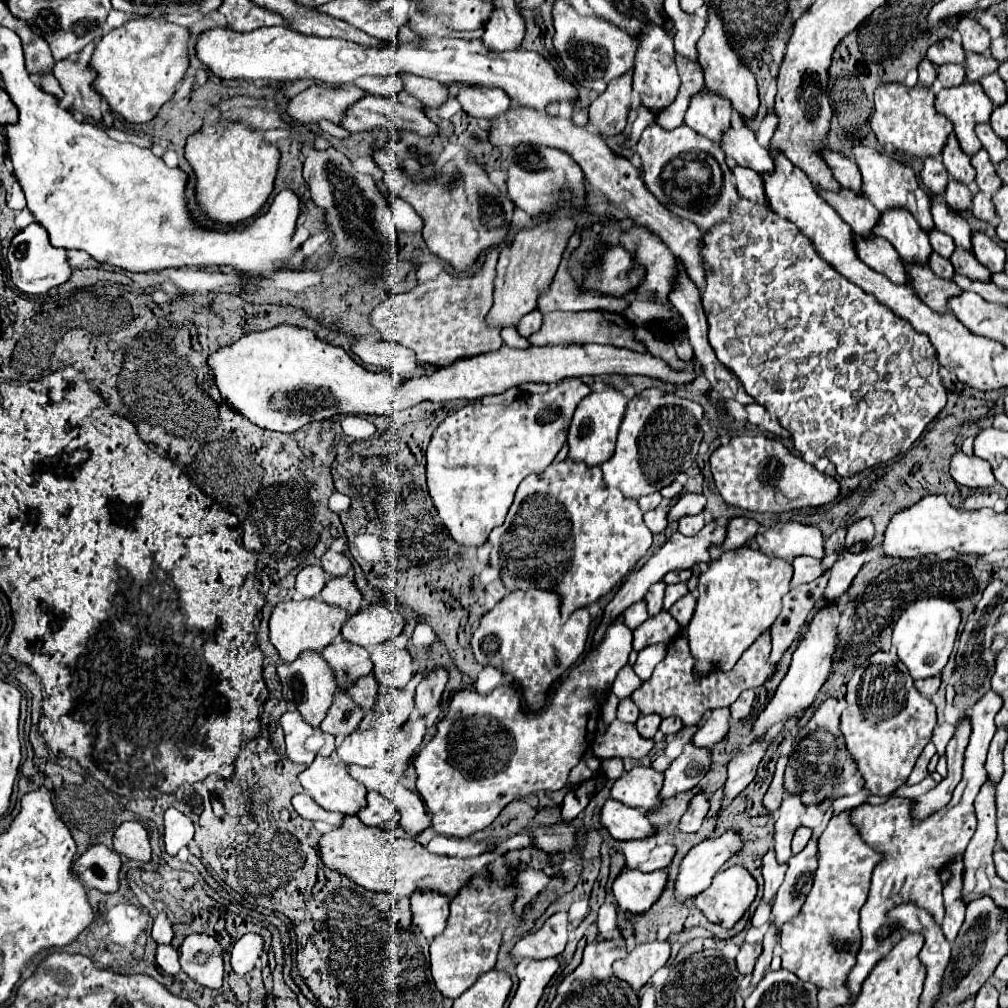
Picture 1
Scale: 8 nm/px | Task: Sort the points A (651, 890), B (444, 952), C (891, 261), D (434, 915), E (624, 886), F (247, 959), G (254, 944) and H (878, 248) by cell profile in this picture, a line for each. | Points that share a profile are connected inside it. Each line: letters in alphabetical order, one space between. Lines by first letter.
A E
B
C H
D
F G

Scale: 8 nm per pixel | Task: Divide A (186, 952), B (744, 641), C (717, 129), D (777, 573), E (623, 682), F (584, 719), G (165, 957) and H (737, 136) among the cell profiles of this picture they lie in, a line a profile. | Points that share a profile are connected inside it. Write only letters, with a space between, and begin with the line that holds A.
A
B D
C
E
F
G
H

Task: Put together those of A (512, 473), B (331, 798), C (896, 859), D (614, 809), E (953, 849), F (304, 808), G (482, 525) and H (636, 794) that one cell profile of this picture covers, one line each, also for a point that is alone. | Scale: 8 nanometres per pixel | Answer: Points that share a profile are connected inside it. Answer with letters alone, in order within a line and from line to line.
A G
B
C E
D
F
H

